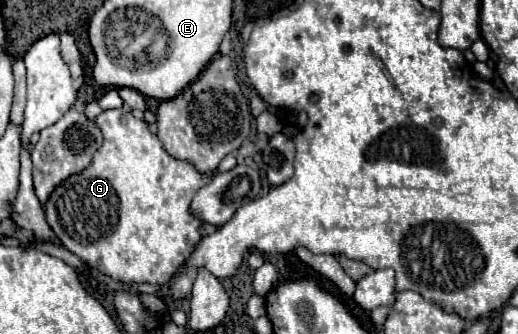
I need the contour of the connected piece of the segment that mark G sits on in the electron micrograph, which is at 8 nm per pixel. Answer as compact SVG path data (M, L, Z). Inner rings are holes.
M109 109L95 117L95 125L103 133L103 145L95 151L91 165L67 181L59 183L45 203L45 219L59 237L59 241L77 257L97 267L101 273L121 283L153 283L161 285L171 279L175 269L189 257L201 239L199 225L189 211L193 195L211 181L209 175L199 173L191 163L173 159L147 127L131 111Z

